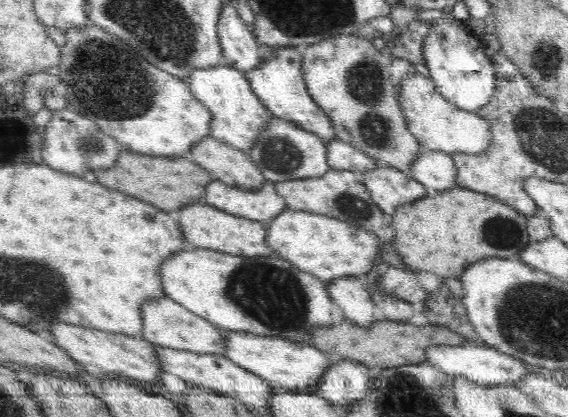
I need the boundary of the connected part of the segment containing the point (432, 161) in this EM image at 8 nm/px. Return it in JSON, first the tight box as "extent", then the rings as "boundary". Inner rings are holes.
{"extent":[406,149,457,192],"boundary":[[[424,149],[406,170],[409,177],[423,184],[430,192],[455,187],[457,166],[449,153]]]}

